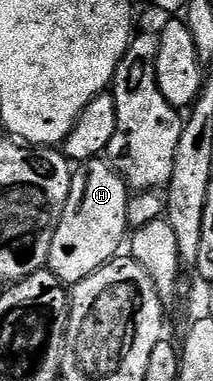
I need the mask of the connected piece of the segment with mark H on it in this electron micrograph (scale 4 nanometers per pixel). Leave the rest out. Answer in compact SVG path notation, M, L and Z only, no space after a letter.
M105 159L81 162L73 170L70 178L68 203L64 207L64 215L60 219L60 227L56 227L56 235L52 239L52 251L48 262L48 267L58 276L63 285L67 287L78 285L84 279L88 279L88 275L92 275L96 270L104 268L115 257L119 256L121 249L118 248L121 245L123 248L130 229L129 203L131 196L132 190L130 186L114 170L114 166Z

